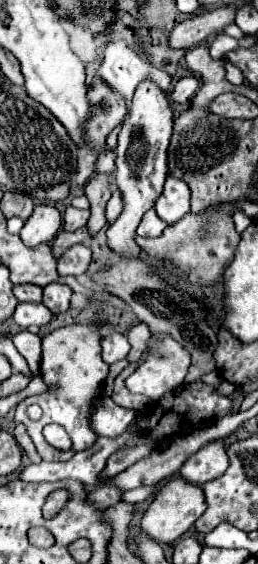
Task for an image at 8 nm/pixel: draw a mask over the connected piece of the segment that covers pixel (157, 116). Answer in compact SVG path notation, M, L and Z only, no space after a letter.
M150 79L142 81L136 87L136 93L132 97L132 107L128 117L122 123L122 131L118 133L118 147L116 147L116 185L122 193L124 211L122 215L108 227L108 247L126 257L134 259L140 255L140 247L134 241L136 239L136 227L142 221L144 213L150 211L156 203L156 199L164 191L164 181L168 177L166 173L166 151L172 135L172 103L168 99L168 93L162 91L156 83Z

